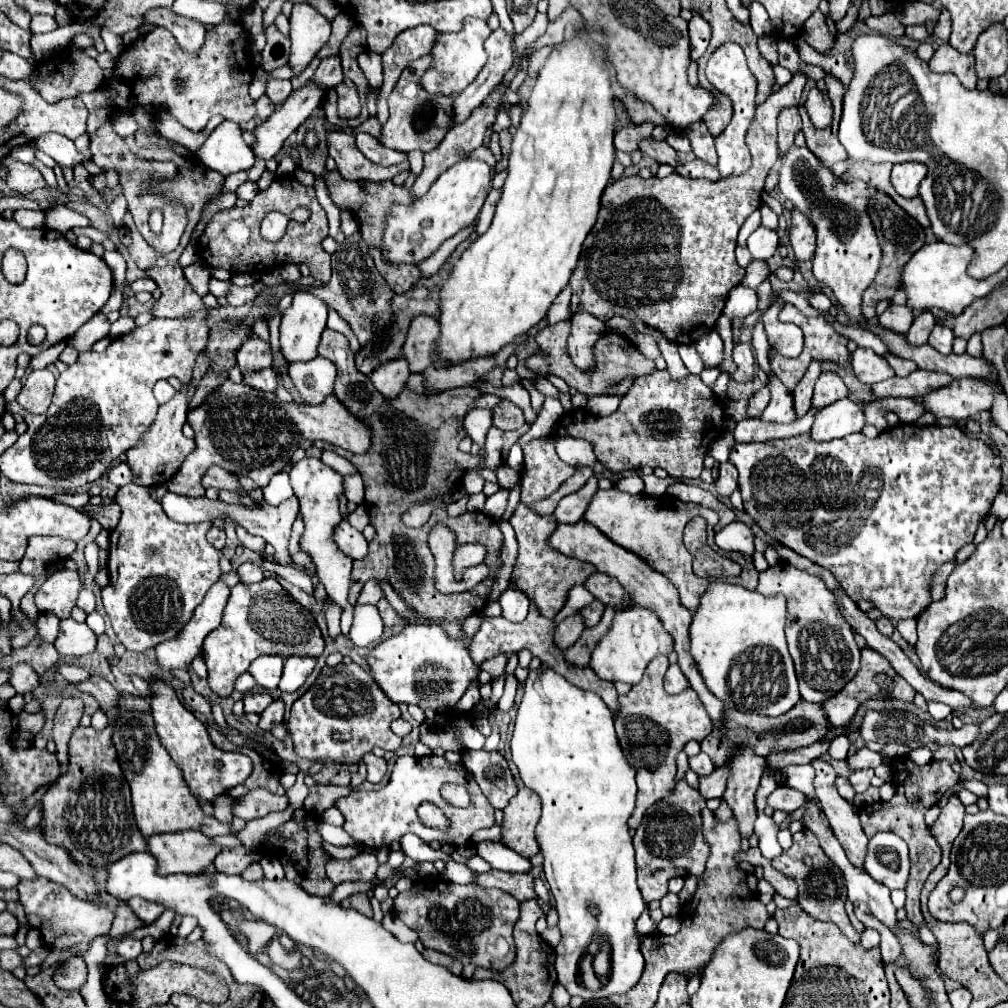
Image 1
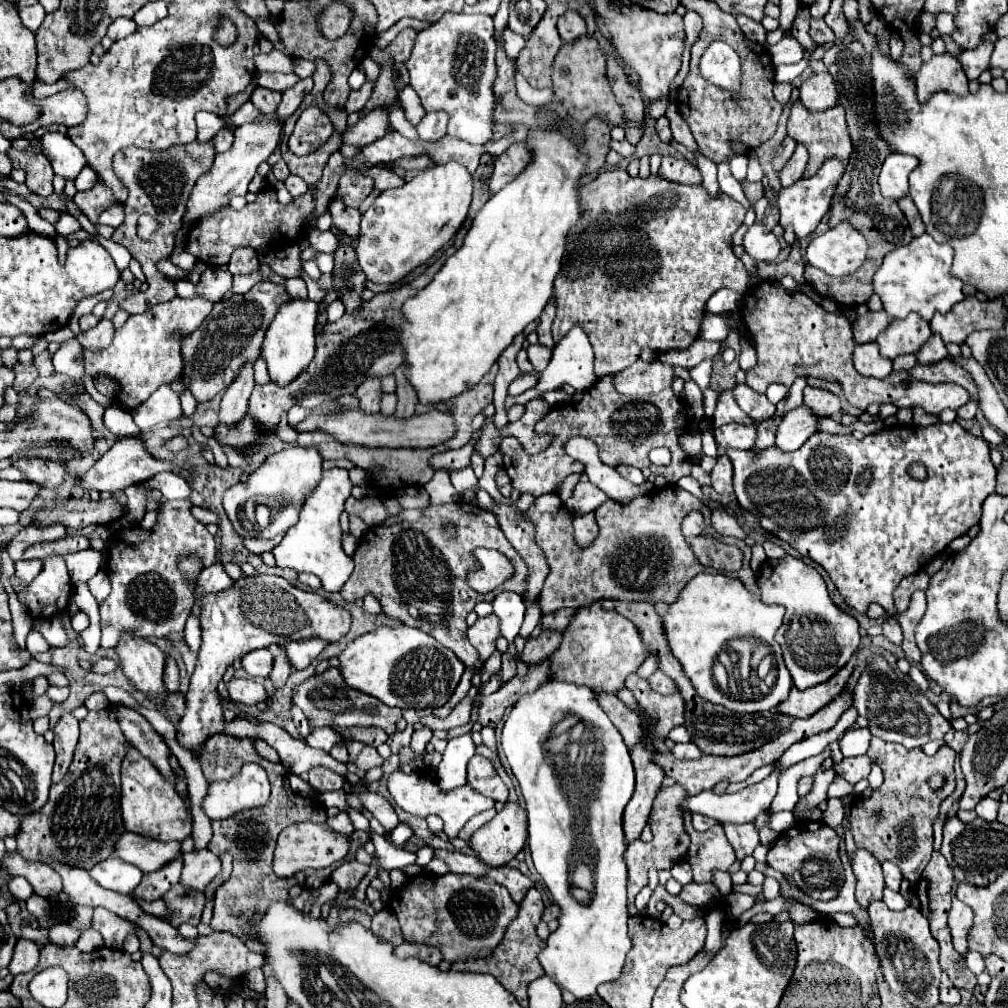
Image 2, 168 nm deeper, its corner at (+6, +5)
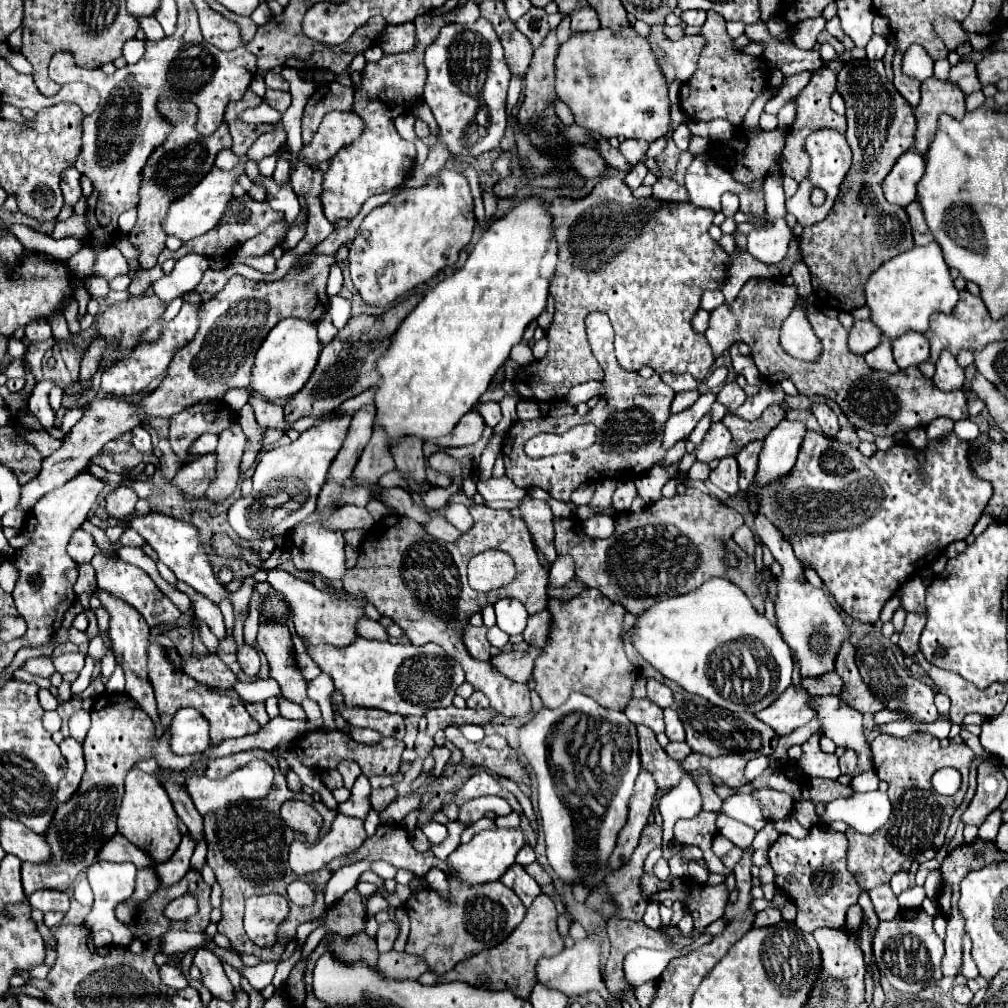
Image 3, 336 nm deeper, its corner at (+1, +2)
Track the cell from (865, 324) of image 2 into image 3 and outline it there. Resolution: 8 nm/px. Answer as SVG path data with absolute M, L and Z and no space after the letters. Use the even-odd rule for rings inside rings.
M860 320L854 322L854 326L850 328L850 336L848 336L848 348L854 354L866 354L872 348L876 348L876 344L880 344L882 334L876 330L876 326L868 320Z

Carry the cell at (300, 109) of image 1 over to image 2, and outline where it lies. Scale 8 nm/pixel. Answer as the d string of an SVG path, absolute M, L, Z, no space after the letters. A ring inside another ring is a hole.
M261 115L251 123L245 123L241 127L235 129L235 141L229 153L217 155L213 167L209 169L207 175L203 175L195 189L191 191L191 197L187 201L187 217L191 219L201 219L207 213L217 211L219 207L227 205L231 197L235 195L247 195L247 187L259 167L259 163L267 161L273 151L279 147L281 141L281 131L283 131L283 123L285 119L277 117L277 115Z

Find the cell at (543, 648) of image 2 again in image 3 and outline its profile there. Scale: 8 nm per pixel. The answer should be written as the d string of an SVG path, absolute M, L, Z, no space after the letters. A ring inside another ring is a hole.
M530 648L526 652L500 652L490 662L506 678L514 682L528 682L538 654L540 654L540 648Z

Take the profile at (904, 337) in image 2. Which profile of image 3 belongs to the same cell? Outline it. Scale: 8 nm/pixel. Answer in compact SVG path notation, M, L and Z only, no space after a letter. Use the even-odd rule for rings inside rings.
M908 332L902 338L892 340L892 348L894 348L894 360L902 370L926 362L930 354L930 344L926 336L920 332Z

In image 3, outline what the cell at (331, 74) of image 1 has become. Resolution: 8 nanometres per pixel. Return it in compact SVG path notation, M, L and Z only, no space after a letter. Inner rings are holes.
M278 122L278 130L276 130L276 132L266 132L266 134L262 134L262 136L252 144L252 148L246 152L246 158L252 160L252 162L260 162L264 156L276 154L276 152L282 148L284 142L286 142L286 132L284 132L282 122Z

